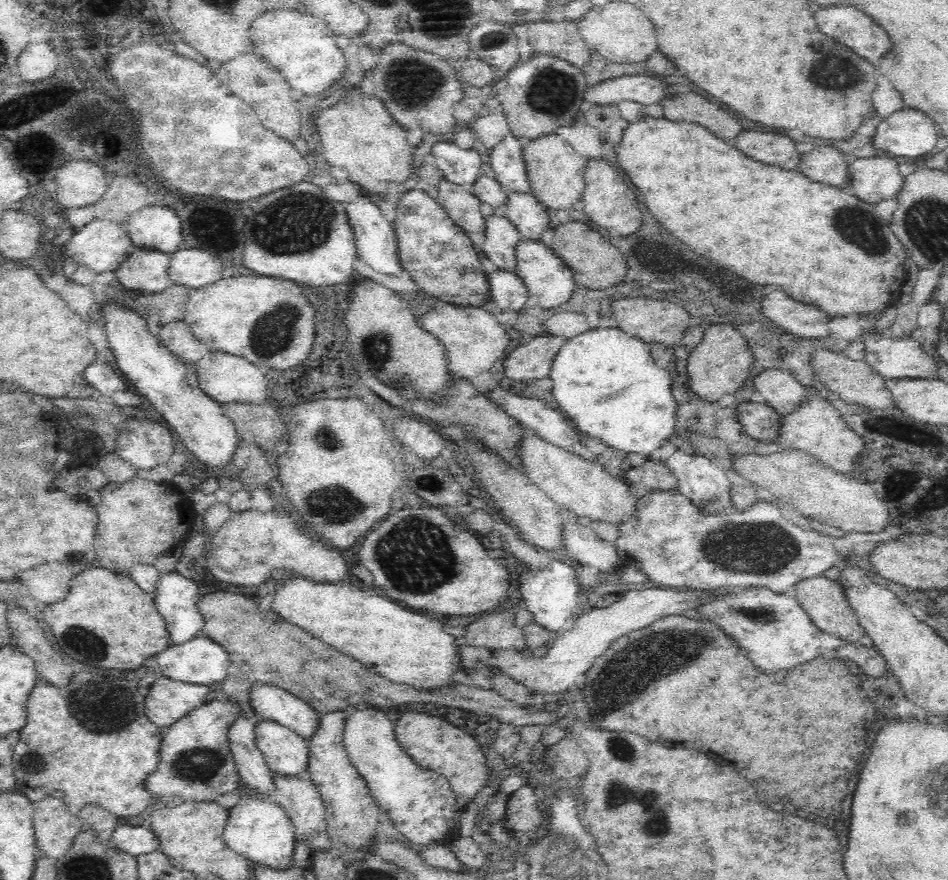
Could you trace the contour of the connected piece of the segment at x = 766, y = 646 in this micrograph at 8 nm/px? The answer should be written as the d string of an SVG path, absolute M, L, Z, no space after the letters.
M766 587L731 589L726 598L696 606L684 616L714 621L728 628L724 631L740 640L740 644L744 644L744 648L752 652L752 660L768 670L784 670L816 656L830 655L846 643L842 637L824 632L812 624L810 616L791 593L776 593Z

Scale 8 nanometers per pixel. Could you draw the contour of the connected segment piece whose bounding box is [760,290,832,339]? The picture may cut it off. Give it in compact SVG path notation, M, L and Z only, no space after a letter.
M774 290L762 298L760 312L788 333L806 338L825 337L830 318L819 308L794 302L784 292Z

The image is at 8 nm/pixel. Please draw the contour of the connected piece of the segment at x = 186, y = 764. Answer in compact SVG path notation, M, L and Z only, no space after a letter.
M226 697L226 700L213 699L190 711L184 718L166 728L166 736L162 740L160 757L162 762L150 778L146 778L146 789L154 793L156 800L162 798L183 798L192 801L214 801L220 795L239 788L240 775L229 745L230 726L242 717L242 708Z

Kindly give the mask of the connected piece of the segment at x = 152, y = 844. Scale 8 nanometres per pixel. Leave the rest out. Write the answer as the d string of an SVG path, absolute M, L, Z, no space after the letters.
M130 822L115 828L111 845L138 857L159 850L160 840L152 829L141 827L140 823Z

